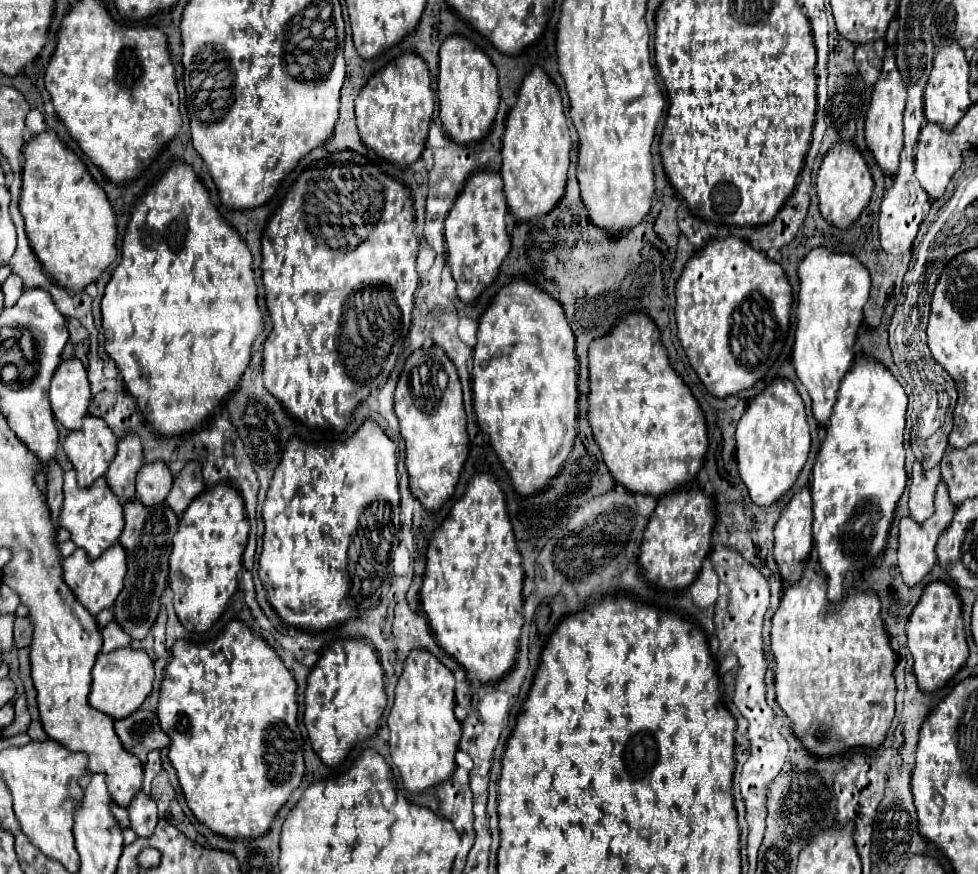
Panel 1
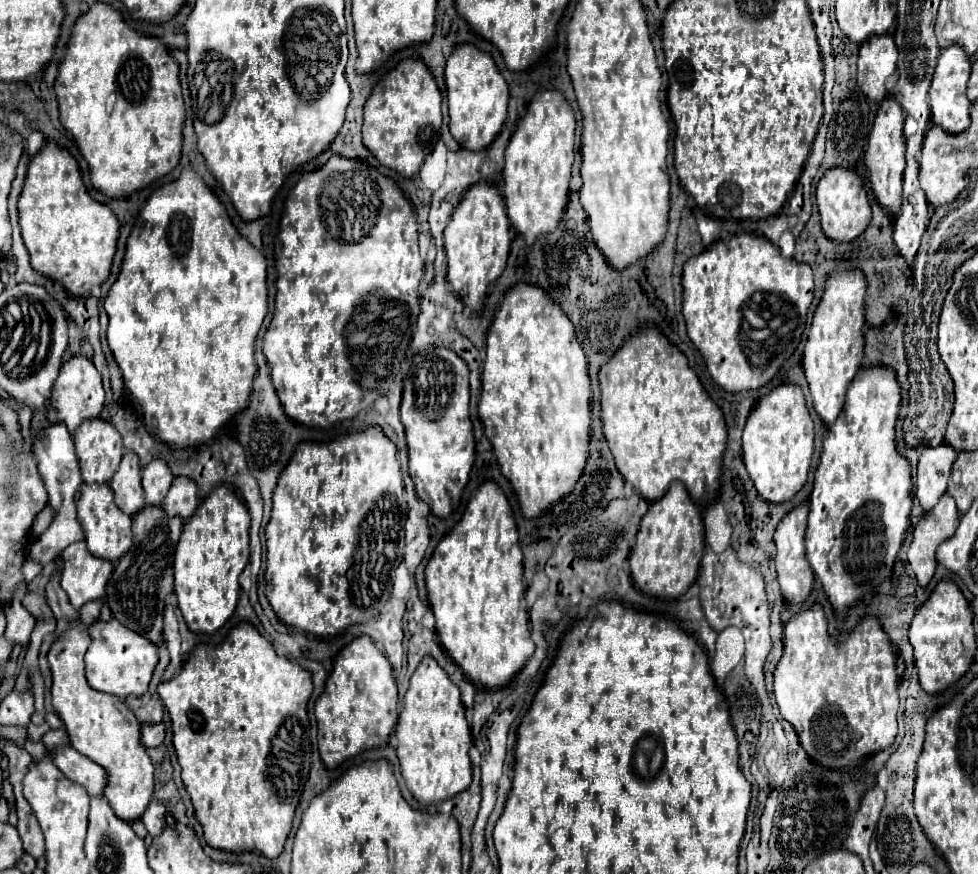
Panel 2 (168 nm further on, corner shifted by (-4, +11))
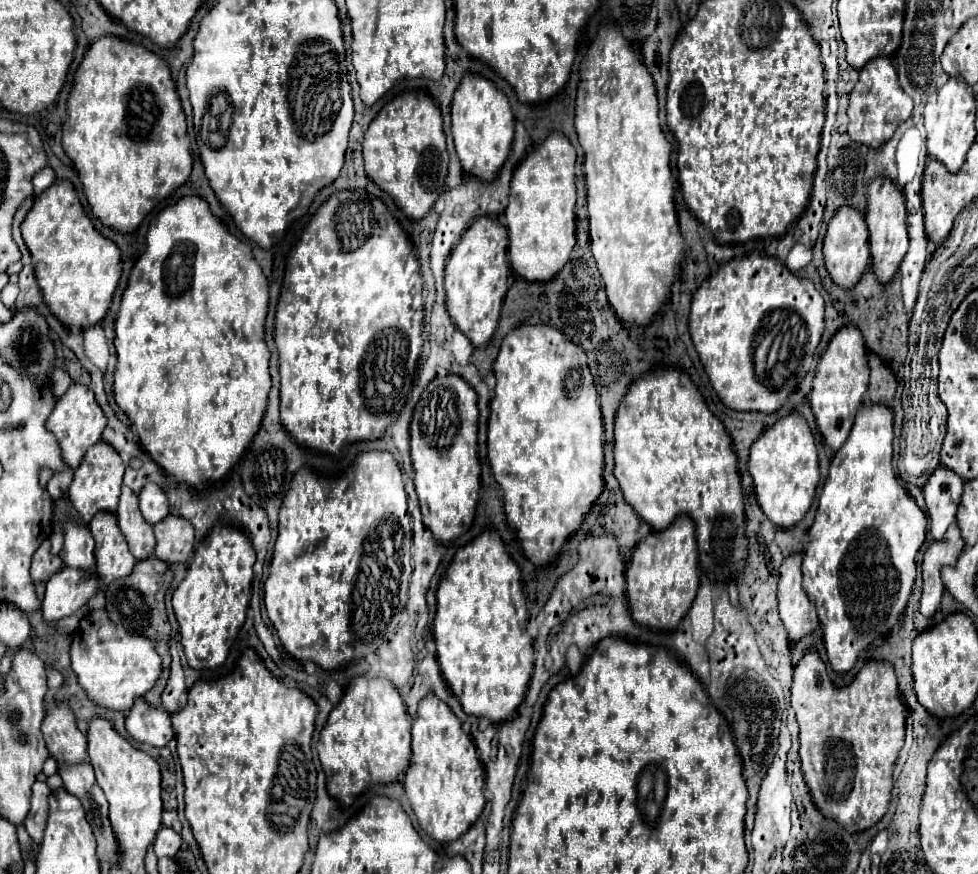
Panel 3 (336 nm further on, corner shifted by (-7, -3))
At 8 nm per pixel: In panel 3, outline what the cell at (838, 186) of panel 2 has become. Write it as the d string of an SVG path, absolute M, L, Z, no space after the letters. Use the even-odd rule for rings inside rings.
M843 205L835 211L831 221L827 223L827 233L823 239L823 255L825 255L827 271L837 285L853 287L853 283L857 283L857 277L863 275L865 267L871 261L871 243L861 211L849 205Z

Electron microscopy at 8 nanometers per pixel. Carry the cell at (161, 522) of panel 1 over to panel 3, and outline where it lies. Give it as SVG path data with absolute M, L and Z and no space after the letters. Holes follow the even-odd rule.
M149 555L147 559L141 559L135 563L133 571L129 577L121 579L121 581L113 581L111 585L105 587L105 597L107 597L107 615L109 619L113 619L113 623L121 623L125 627L125 631L129 631L131 635L143 635L147 637L159 651L159 655L165 661L165 671L161 673L159 681L155 683L153 691L149 691L149 695L145 695L145 701L153 707L161 705L161 693L167 685L169 673L167 673L167 661L169 661L169 633L171 633L171 625L165 613L165 593L169 589L173 581L173 565L167 561L161 561L157 555Z

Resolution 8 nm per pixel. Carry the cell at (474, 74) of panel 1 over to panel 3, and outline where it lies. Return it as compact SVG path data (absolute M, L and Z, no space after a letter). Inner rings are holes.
M469 73L461 79L453 95L451 119L453 119L451 131L455 139L455 151L461 159L463 171L483 181L493 179L493 175L497 175L497 171L501 169L501 163L505 163L513 141L515 117L509 107L507 95L501 89L497 89L493 81Z

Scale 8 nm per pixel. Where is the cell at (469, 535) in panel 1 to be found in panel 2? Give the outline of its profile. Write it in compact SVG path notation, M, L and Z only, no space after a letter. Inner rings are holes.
M486 481L470 499L458 525L438 543L426 565L426 589L432 613L436 617L436 633L446 653L456 661L464 675L482 683L486 689L506 687L534 653L530 639L530 623L526 611L526 583L522 575L522 551L510 505L502 489L494 481Z

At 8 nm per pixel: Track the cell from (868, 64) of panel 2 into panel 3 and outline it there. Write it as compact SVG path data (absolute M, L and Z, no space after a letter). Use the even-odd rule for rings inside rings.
M889 57L871 59L861 71L859 81L851 91L849 99L849 135L853 141L859 141L863 145L879 147L881 143L889 141L889 137L895 133L895 129L911 117L913 111L913 99L901 89L897 81L897 71Z

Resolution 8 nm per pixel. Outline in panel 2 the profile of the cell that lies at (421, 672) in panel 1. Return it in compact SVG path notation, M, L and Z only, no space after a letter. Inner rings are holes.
M424 657L410 679L404 709L396 725L396 739L402 777L418 803L440 803L470 787L472 763L468 751L472 747L472 737L464 717L460 689L432 657Z

